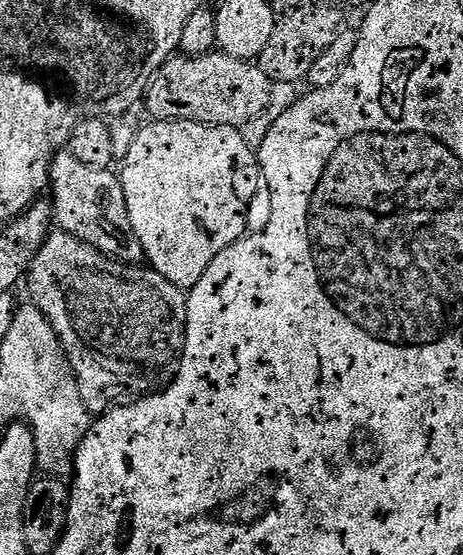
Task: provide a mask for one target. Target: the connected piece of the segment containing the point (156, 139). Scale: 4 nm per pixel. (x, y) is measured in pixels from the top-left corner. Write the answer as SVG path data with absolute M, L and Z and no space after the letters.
M154 120L149 123L134 138L130 151L126 154L126 167L120 170L122 187L124 188L124 200L128 204L128 216L132 220L132 228L142 245L142 252L145 261L154 269L157 274L164 276L172 284L176 284L183 290L189 292L193 286L200 284L200 276L208 272L208 264L224 252L233 242L239 242L247 233L246 230L246 202L242 199L242 185L249 180L253 174L259 173L260 167L256 161L255 151L244 144L241 129L233 126L205 126L203 122L179 122L177 120Z

